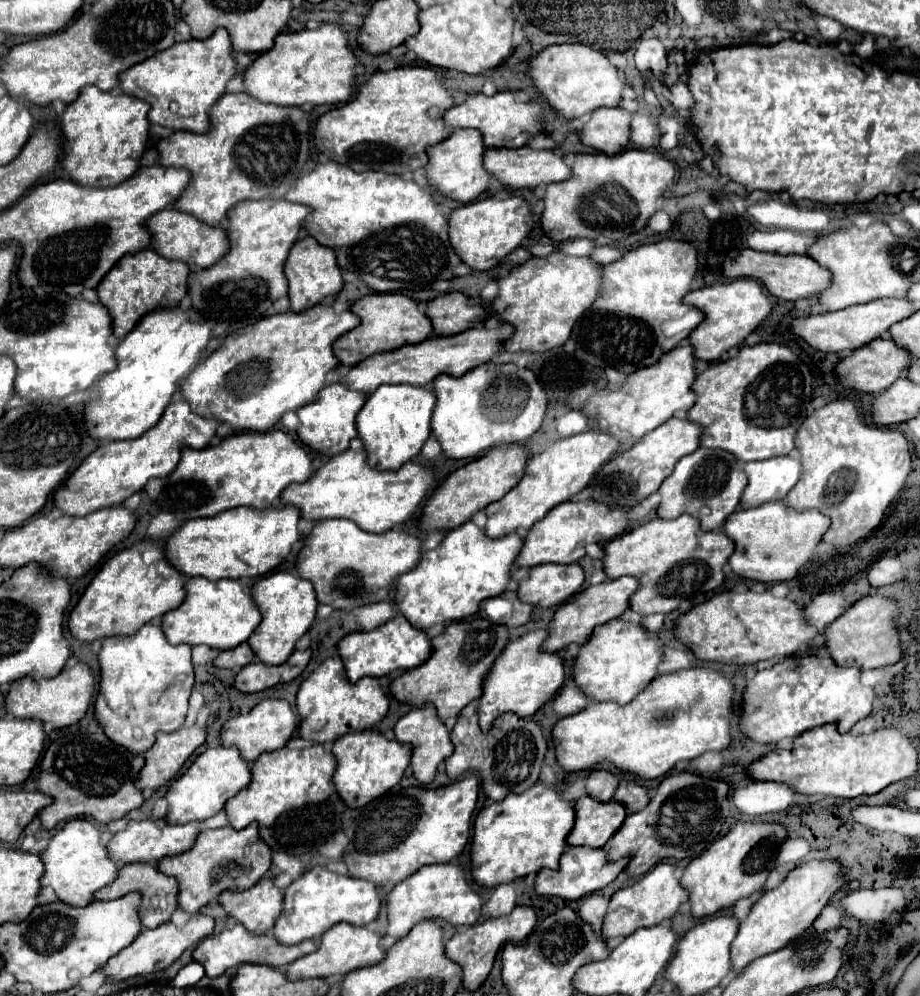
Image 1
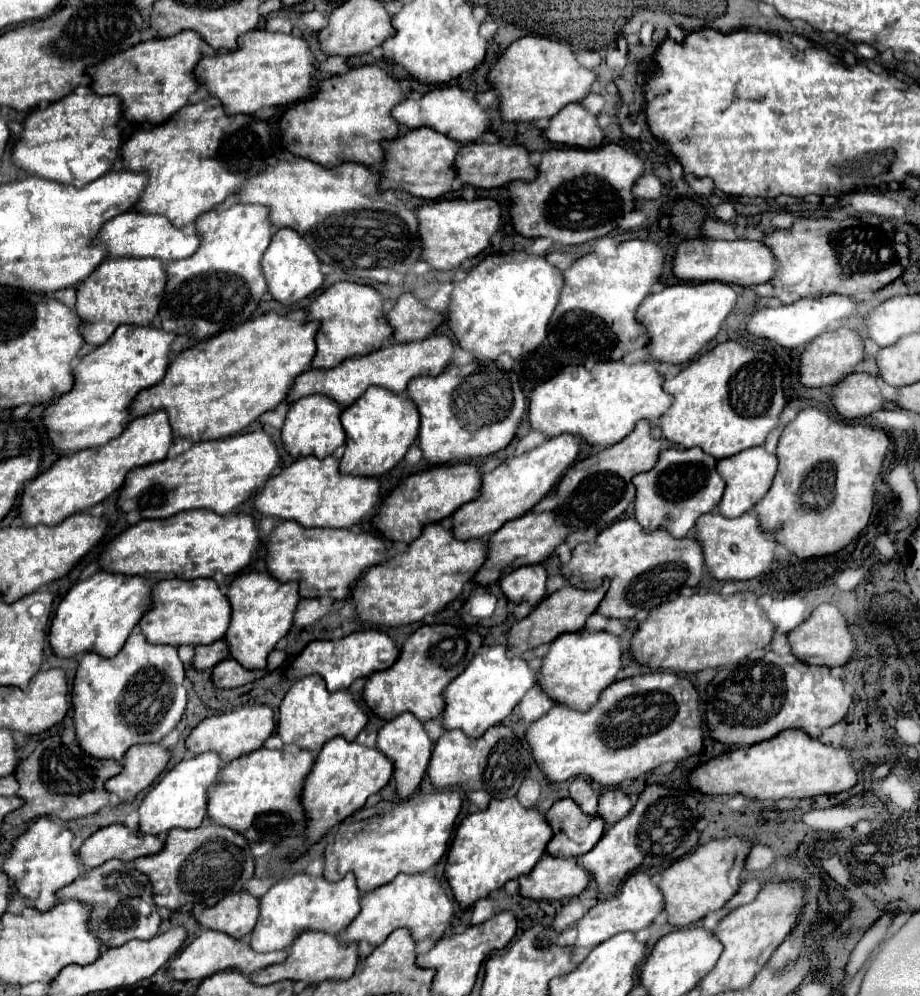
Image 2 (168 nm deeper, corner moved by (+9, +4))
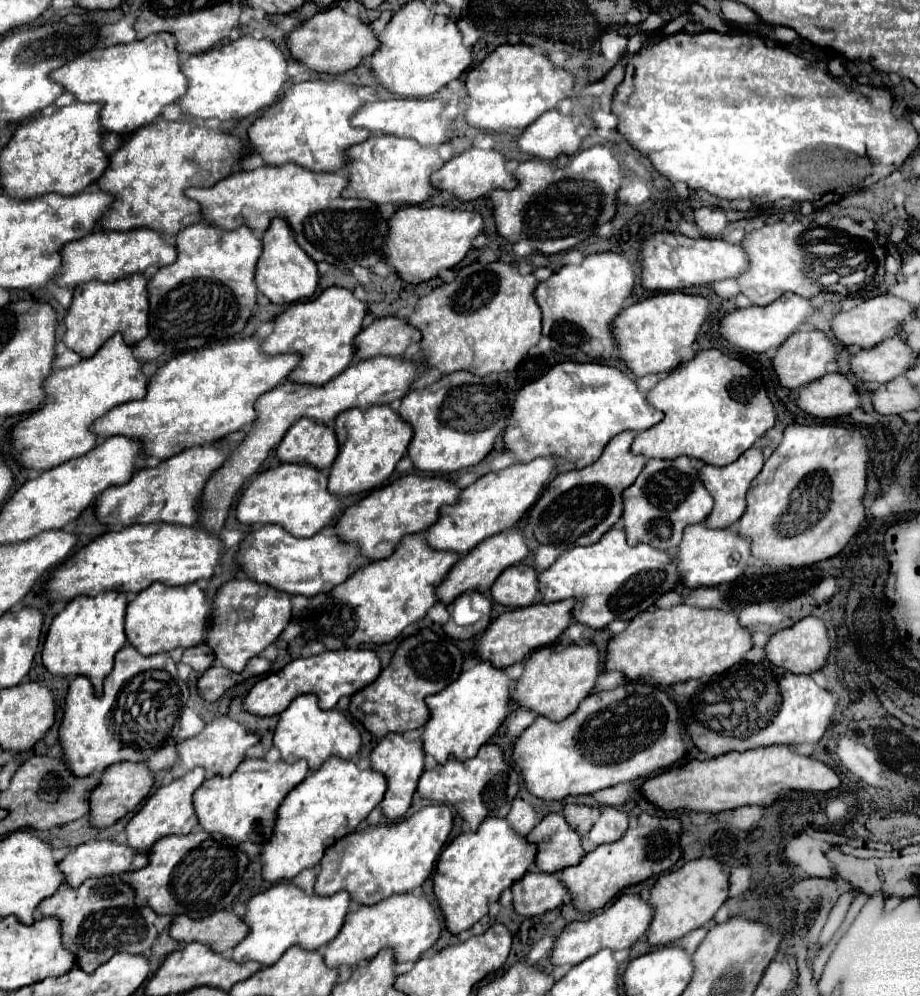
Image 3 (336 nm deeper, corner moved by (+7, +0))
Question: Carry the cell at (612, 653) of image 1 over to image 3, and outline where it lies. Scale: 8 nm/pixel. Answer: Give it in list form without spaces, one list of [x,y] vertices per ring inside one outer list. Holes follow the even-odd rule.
[[[554,644],[538,648],[530,654],[524,664],[522,676],[516,680],[514,694],[510,696],[522,708],[536,712],[538,716],[548,716],[558,722],[574,712],[578,704],[594,690],[594,682],[602,672],[600,654],[594,644]]]

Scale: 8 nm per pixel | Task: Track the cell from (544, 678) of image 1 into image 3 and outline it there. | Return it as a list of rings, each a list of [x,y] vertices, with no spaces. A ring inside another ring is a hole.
[[[476,657],[466,658],[460,678],[454,680],[454,684],[450,684],[446,690],[426,698],[430,720],[422,730],[424,754],[434,756],[438,764],[446,764],[450,756],[454,756],[456,760],[474,758],[480,746],[490,740],[490,736],[508,716],[510,692],[510,678],[504,674],[504,670],[498,670],[488,664],[488,661]]]

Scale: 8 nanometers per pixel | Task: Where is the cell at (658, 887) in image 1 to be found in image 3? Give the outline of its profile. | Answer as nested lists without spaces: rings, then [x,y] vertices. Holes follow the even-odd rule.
[[[624,894],[618,900],[614,900],[608,908],[594,914],[590,920],[578,920],[570,922],[562,934],[556,938],[554,948],[550,952],[550,964],[564,966],[564,964],[580,964],[582,960],[590,958],[602,948],[610,950],[624,950],[630,948],[640,936],[646,934],[650,922],[652,922],[652,908],[648,902],[644,902],[638,894]]]

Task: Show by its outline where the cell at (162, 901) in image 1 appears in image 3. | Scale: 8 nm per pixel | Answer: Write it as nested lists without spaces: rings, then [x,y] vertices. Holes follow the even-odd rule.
[[[102,876],[90,878],[80,888],[58,888],[58,892],[42,904],[38,904],[38,912],[46,916],[58,918],[62,924],[62,944],[78,956],[78,968],[84,972],[94,972],[100,964],[110,960],[116,952],[134,952],[148,954],[152,942],[156,940],[156,914],[152,910],[132,910],[134,908],[134,892],[120,878]]]

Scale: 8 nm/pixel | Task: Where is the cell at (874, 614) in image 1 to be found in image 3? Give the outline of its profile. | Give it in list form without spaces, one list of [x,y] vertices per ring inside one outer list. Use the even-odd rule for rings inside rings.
[[[816,616],[802,618],[794,626],[784,628],[784,630],[772,634],[768,644],[764,646],[764,652],[766,652],[766,658],[774,666],[778,666],[778,668],[782,668],[786,672],[792,672],[792,674],[812,674],[812,672],[820,670],[826,664],[826,656],[830,652],[828,636],[826,636],[826,626]]]

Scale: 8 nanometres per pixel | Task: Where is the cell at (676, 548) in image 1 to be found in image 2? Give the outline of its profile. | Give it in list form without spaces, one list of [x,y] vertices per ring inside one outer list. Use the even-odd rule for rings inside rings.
[[[624,518],[614,522],[610,528],[602,530],[592,544],[578,544],[572,550],[572,560],[562,566],[562,574],[570,578],[574,586],[578,588],[598,588],[602,580],[608,576],[612,584],[602,604],[598,606],[598,612],[608,618],[634,618],[638,612],[652,610],[672,600],[672,596],[678,594],[684,586],[690,586],[690,588],[698,586],[704,576],[704,550],[702,550],[702,544],[696,540],[696,536],[686,536],[682,540],[676,540],[664,528],[646,532],[634,518]]]

